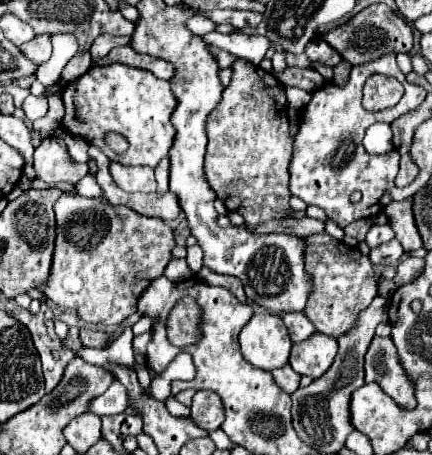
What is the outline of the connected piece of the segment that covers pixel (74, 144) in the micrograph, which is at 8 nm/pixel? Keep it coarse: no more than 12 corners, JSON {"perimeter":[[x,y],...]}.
{"perimeter":[[58,128],[54,137],[68,146],[69,155],[87,163],[88,144],[80,137]]}

